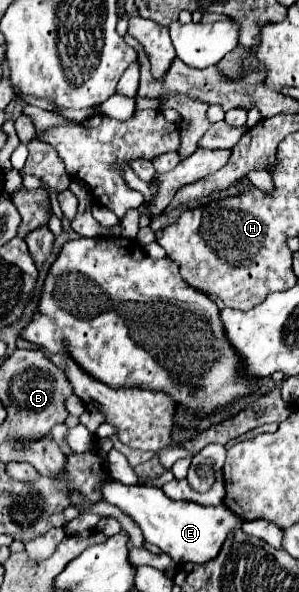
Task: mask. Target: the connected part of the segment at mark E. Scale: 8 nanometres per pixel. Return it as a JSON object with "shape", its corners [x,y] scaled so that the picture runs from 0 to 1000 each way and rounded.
{"shape":[[[344,811],[331,818],[344,845],[405,858],[425,872],[452,878],[452,885],[472,892],[485,916],[532,922],[552,936],[565,936],[585,949],[659,949],[679,953],[706,943],[719,943],[739,929],[739,919],[753,905],[813,889],[813,878],[799,872],[779,872],[773,861],[739,855],[672,855],[652,848],[585,848],[565,845],[538,824],[505,821],[425,821],[398,811]]]}

